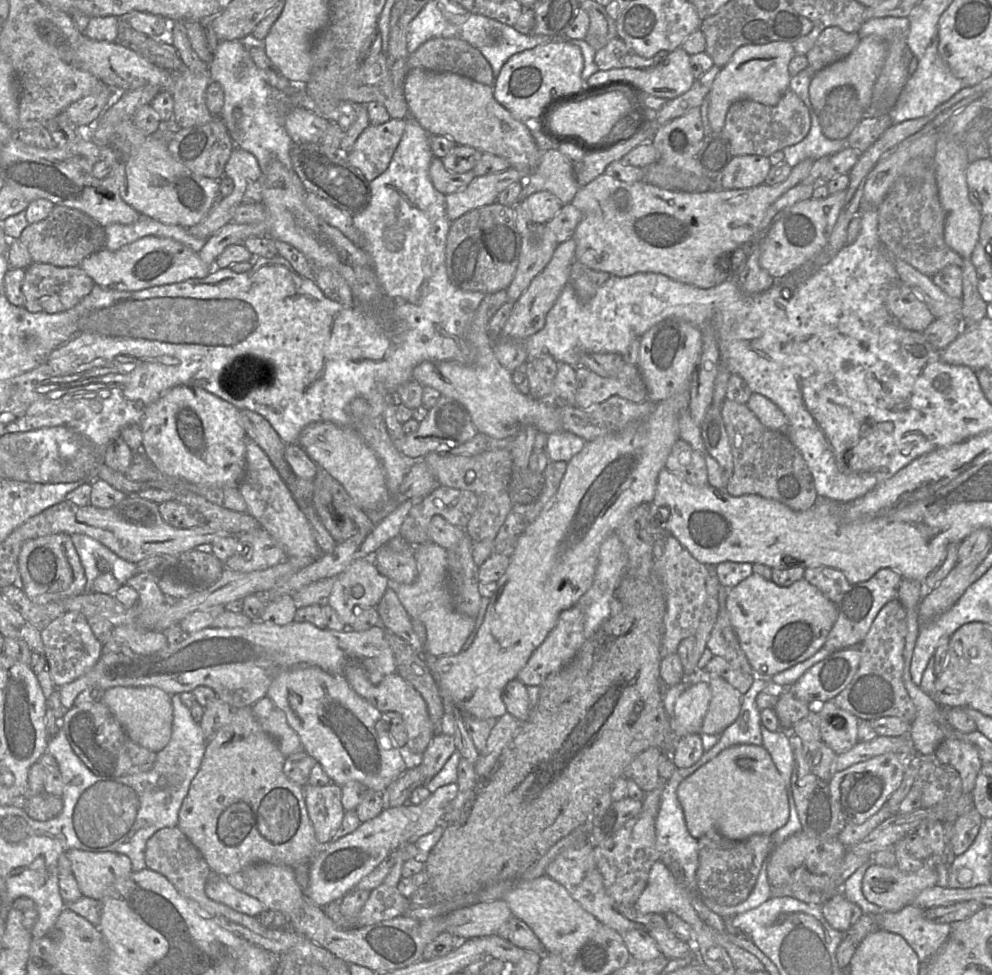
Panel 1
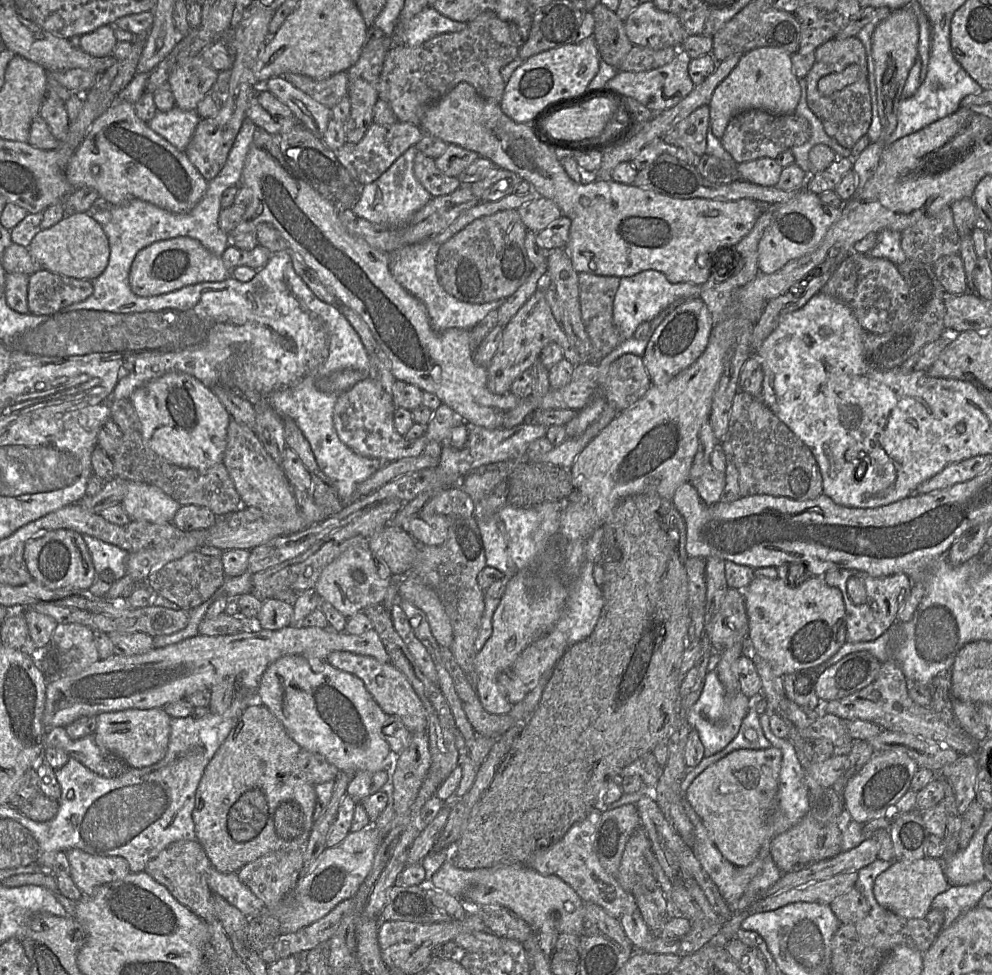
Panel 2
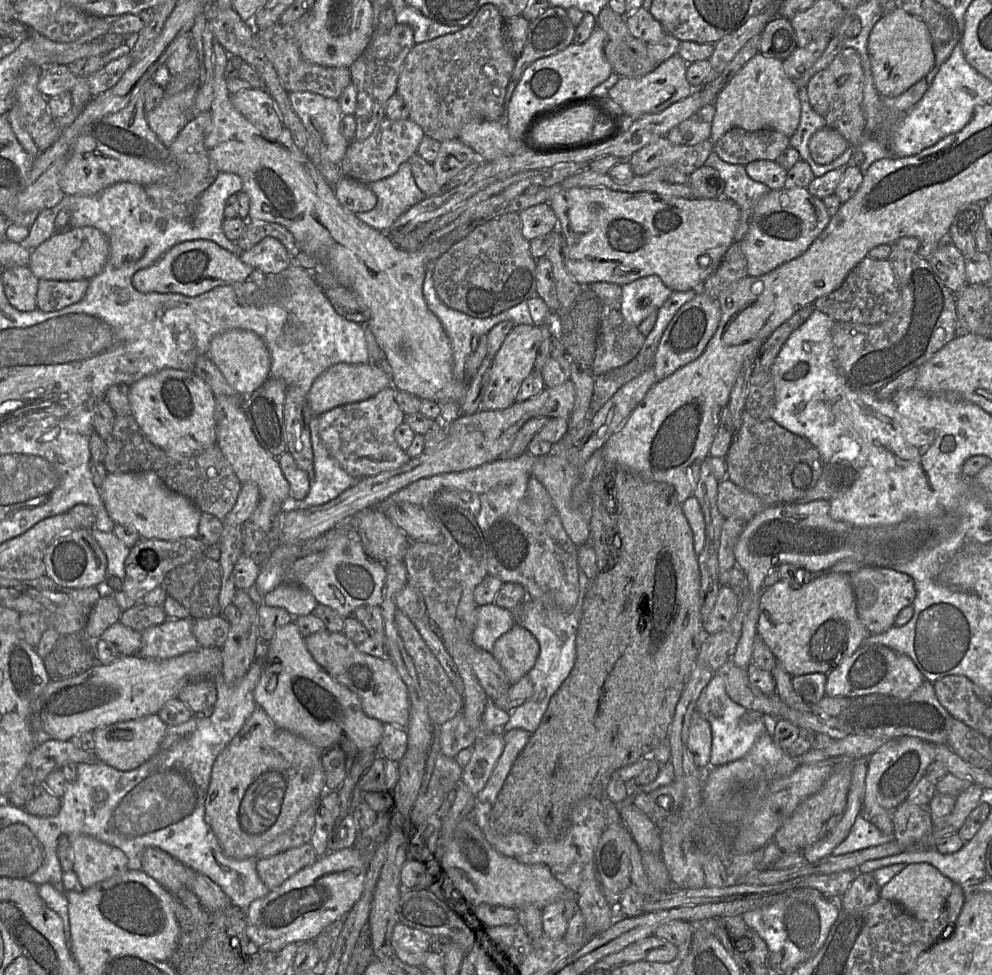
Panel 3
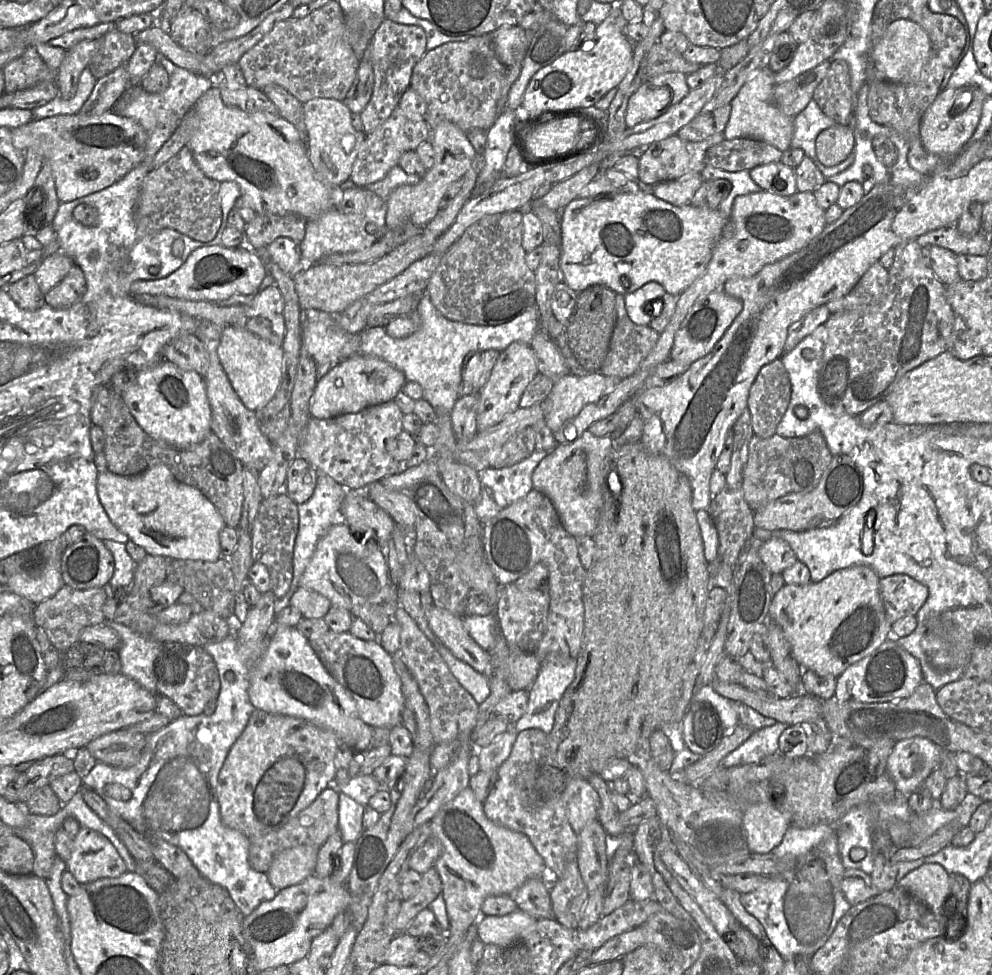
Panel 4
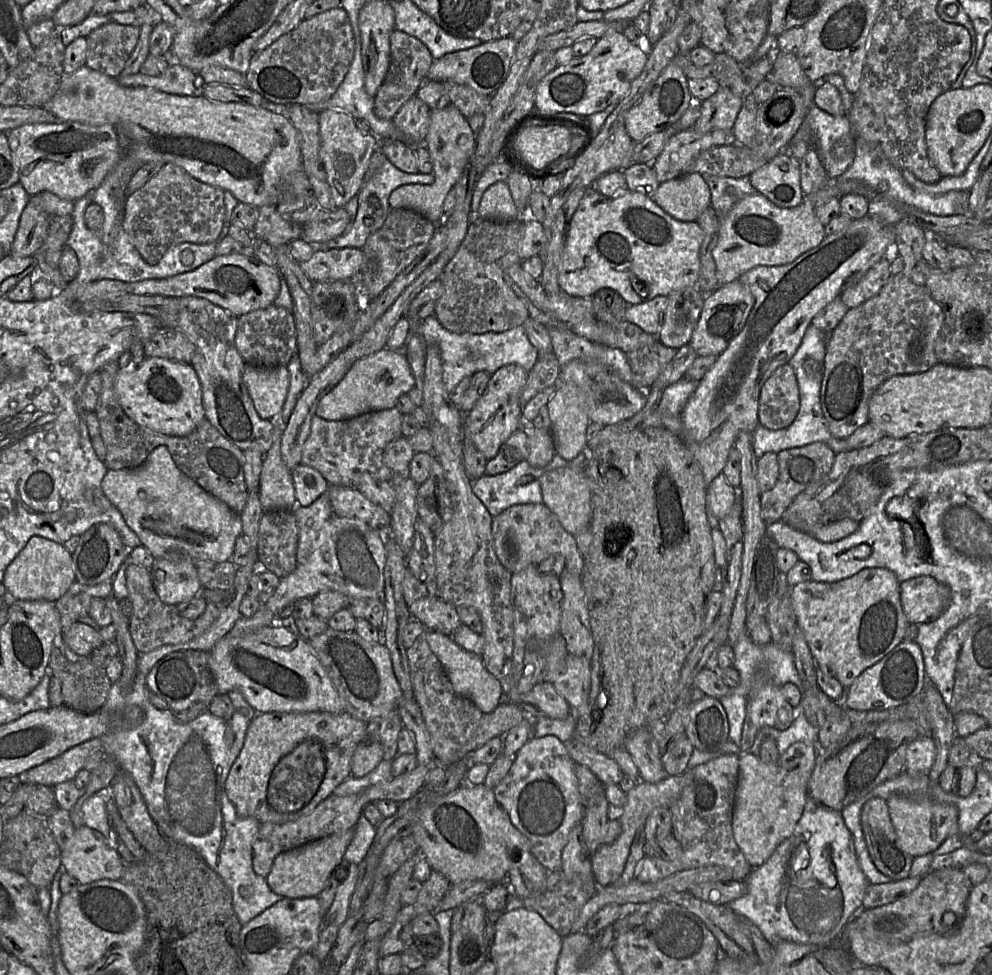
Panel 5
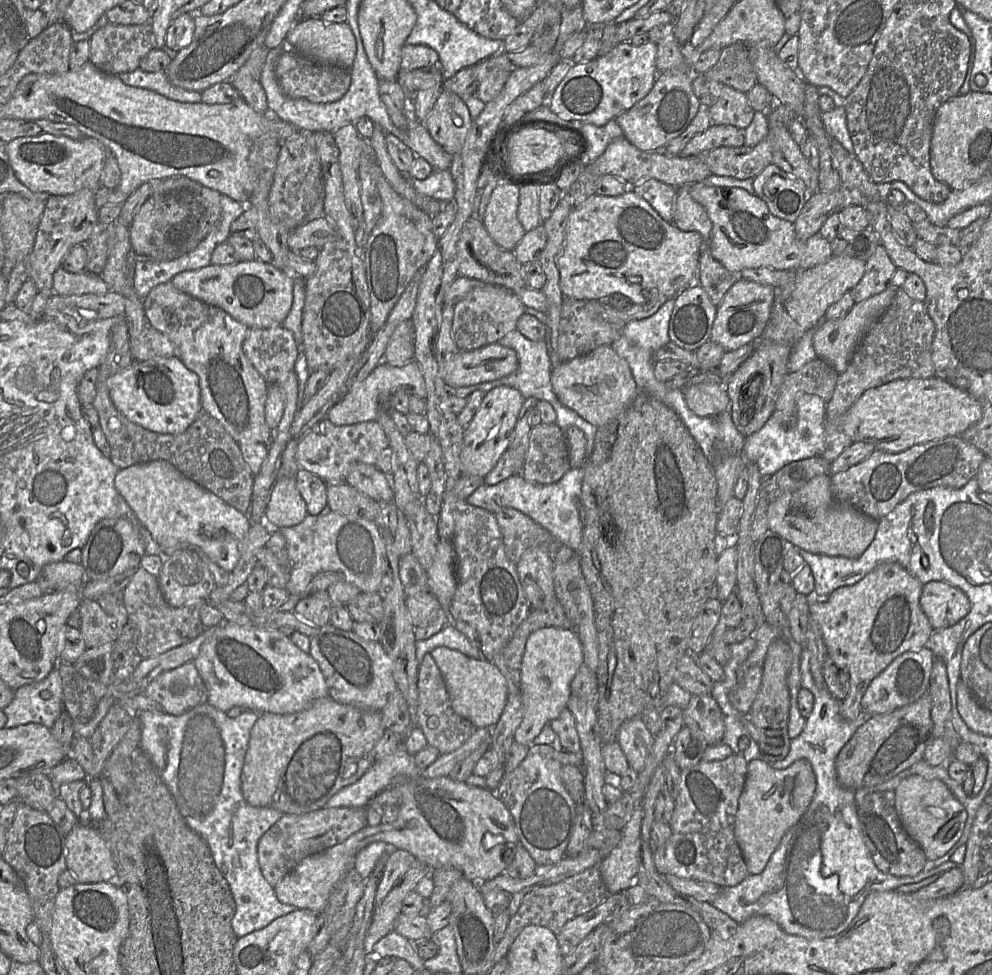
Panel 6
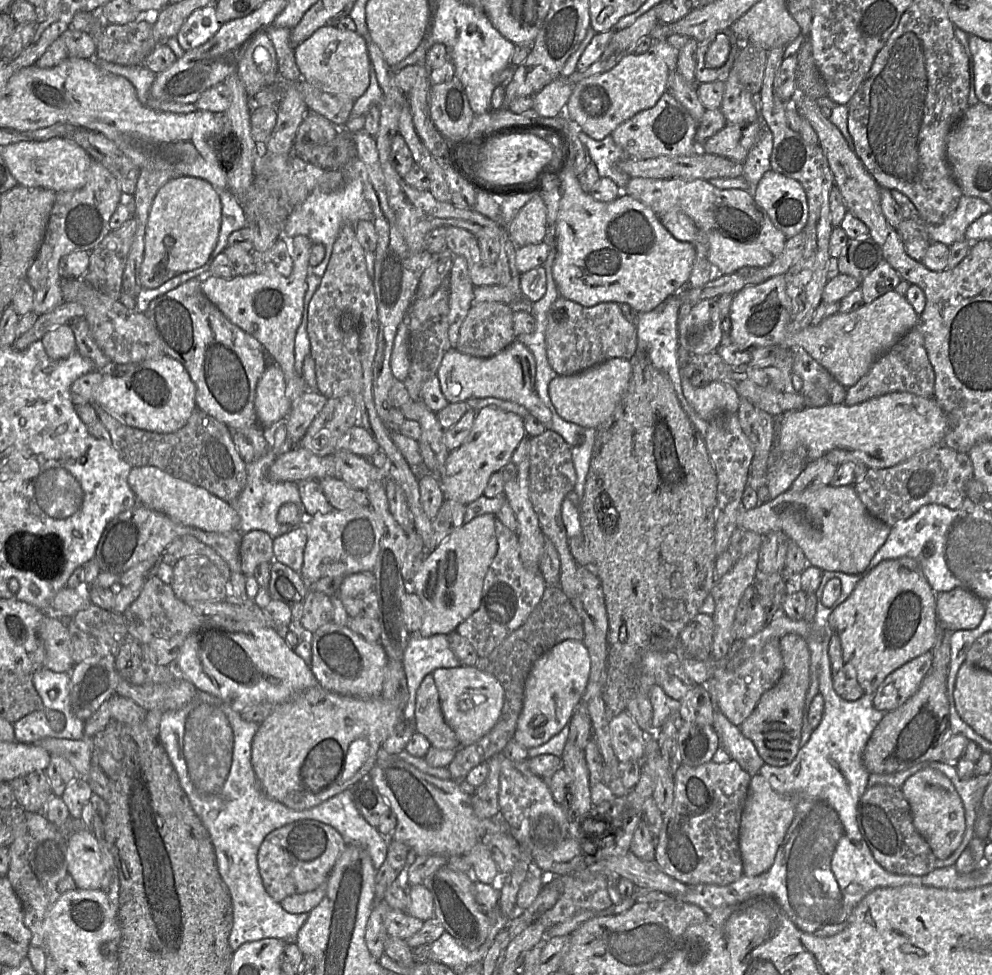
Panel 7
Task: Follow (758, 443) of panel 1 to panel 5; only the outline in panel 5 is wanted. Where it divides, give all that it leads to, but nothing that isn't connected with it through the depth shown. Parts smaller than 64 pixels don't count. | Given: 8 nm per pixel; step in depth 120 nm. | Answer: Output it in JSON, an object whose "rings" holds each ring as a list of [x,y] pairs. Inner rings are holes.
{"rings":[[[823,442],[785,449],[777,453],[779,474],[772,489],[760,495],[761,516],[767,522],[780,521],[792,501],[809,486],[816,483],[832,468],[835,453]]]}

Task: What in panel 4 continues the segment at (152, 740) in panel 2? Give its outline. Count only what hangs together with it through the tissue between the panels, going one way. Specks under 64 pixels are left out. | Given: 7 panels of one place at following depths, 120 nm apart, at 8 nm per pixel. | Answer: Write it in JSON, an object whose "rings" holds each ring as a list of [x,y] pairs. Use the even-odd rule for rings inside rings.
{"rings":[[[131,726],[95,738],[87,748],[97,762],[129,768],[140,759],[146,741],[147,735]]]}

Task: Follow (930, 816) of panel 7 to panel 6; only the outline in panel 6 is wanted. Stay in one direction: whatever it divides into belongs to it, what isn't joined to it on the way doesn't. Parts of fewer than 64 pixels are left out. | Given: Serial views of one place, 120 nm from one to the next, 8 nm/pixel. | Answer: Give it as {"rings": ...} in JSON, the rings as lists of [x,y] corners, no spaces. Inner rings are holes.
{"rings":[[[911,775],[901,781],[894,794],[899,820],[909,837],[922,848],[927,860],[944,856],[960,839],[967,812],[945,783]]]}

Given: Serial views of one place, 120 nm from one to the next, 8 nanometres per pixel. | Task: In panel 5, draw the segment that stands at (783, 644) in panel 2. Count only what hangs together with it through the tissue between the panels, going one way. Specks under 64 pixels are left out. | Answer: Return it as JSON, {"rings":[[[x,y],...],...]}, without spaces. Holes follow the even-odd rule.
{"rings":[[[865,568],[837,582],[799,583],[789,594],[797,628],[804,635],[817,668],[839,680],[847,690],[867,668],[890,653],[901,642],[909,622],[900,601],[900,581],[884,568]]]}

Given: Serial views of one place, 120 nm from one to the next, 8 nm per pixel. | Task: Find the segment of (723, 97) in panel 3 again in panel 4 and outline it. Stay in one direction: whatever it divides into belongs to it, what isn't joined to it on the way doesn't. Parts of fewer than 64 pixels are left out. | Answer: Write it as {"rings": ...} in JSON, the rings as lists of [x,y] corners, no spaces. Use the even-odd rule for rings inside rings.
{"rings":[[[769,66],[752,74],[730,102],[730,118],[723,131],[725,140],[751,138],[766,142],[782,152],[790,148],[794,132],[794,119],[786,116],[773,104],[774,88],[775,73]]]}

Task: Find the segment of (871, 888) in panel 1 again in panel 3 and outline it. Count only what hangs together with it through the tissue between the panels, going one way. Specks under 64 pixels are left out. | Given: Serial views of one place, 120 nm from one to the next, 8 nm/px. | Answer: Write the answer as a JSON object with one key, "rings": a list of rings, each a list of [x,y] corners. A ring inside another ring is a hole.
{"rings":[[[930,863],[907,864],[880,889],[880,898],[900,904],[918,920],[935,920],[941,913],[954,883]]]}

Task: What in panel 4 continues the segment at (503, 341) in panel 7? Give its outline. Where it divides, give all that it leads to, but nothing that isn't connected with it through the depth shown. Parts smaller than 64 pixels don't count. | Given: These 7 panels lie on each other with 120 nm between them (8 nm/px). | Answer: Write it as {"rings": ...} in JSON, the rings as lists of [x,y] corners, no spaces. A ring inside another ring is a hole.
{"rings":[[[522,211],[489,214],[471,225],[442,256],[428,282],[426,290],[437,310],[452,321],[496,326],[536,305],[535,272],[526,264],[522,236]]]}

